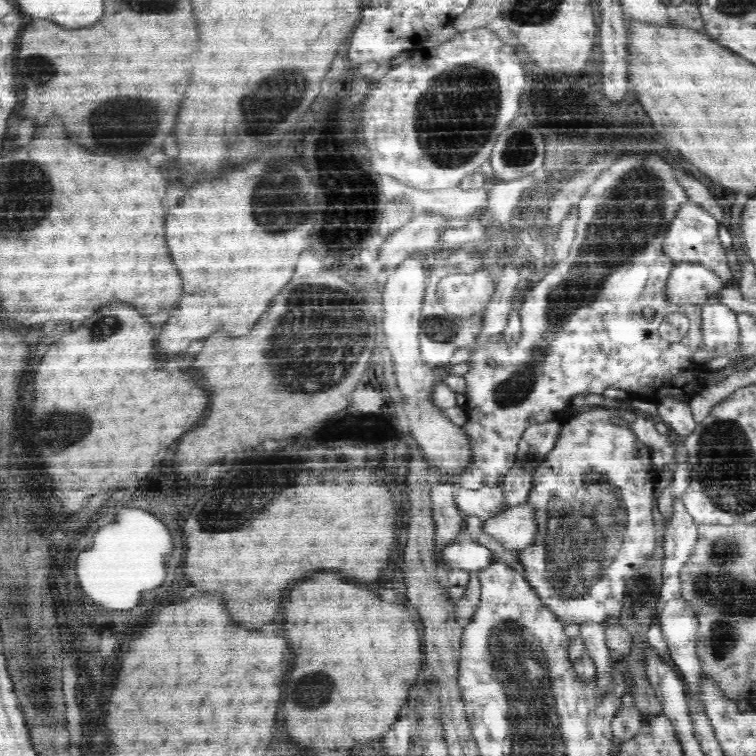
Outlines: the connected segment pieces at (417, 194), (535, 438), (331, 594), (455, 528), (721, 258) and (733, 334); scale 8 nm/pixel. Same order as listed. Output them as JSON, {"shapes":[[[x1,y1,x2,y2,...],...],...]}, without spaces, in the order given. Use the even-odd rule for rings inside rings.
{"shapes":[[[488,184,470,190,446,188,444,192,434,194,432,189,418,189,408,192,408,194,414,200,414,206,418,210,436,208,436,210,444,210,444,215,450,215,455,219,462,219,468,214,484,214,490,204,490,186]],[[559,417,532,424,522,433,515,463,501,482,506,489,508,506,517,505,529,498,534,471,556,447,564,424,565,420]],[[340,570,318,572,318,576,292,590,290,602,286,606,284,628,286,636,292,640,298,652,298,660,286,678,284,702,286,722,294,740,312,748,352,748,356,742,380,740,400,720,402,708,410,700,410,688,418,682,418,674,424,664,421,628,416,626,406,606,398,602,386,602,380,596,372,598,372,594,376,592,366,588,362,582,348,580,346,574],[380,692,384,694,382,700,378,700],[360,700,366,706,364,716,360,710]],[[440,482,430,490,435,532,435,561,444,572,452,570,448,561,444,559,446,548,448,544,454,544,458,540,466,526,466,516,455,499,458,489,458,486,450,482]],[[692,201,682,204,682,207,680,207,674,217,668,234,666,234,665,251,669,252,670,256,676,259,676,262,702,262,708,265,710,269,714,269,714,272,722,277,724,281,728,281,731,284,733,279,726,260,726,250,722,247,718,237,718,234,720,234,720,223,721,221,718,220,718,217,715,217,713,213,702,206,694,204]],[[711,297,703,303,702,321,705,327,704,350,714,351,716,356,732,352,738,344,738,324,736,313,726,304,720,301,719,297]]]}

